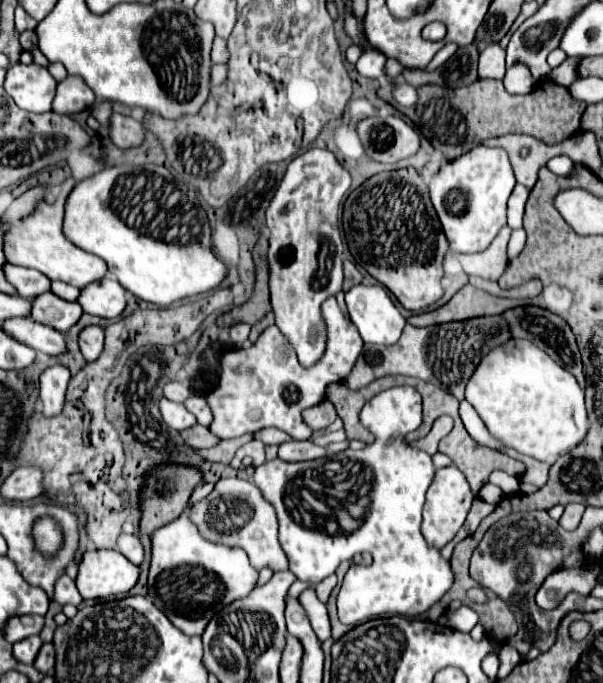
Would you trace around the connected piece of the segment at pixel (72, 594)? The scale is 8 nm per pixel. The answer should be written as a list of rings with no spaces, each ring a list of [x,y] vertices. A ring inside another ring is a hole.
[[[61,576],[61,578],[55,582],[53,600],[59,602],[59,604],[73,604],[73,606],[79,606],[79,604],[83,602],[81,594],[77,592],[75,582],[73,582],[69,576]]]

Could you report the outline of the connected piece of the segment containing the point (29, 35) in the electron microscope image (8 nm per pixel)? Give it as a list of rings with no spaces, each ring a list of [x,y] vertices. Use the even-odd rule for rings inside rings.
[[[25,30],[19,34],[19,42],[23,46],[23,50],[35,50],[37,48],[37,34],[35,30]]]

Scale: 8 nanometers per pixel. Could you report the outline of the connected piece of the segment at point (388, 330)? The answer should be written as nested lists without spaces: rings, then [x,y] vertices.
[[[357,284],[345,292],[345,302],[363,342],[387,346],[399,340],[407,320],[381,286]]]

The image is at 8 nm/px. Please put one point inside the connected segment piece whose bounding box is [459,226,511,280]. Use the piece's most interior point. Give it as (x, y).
(490, 264)

